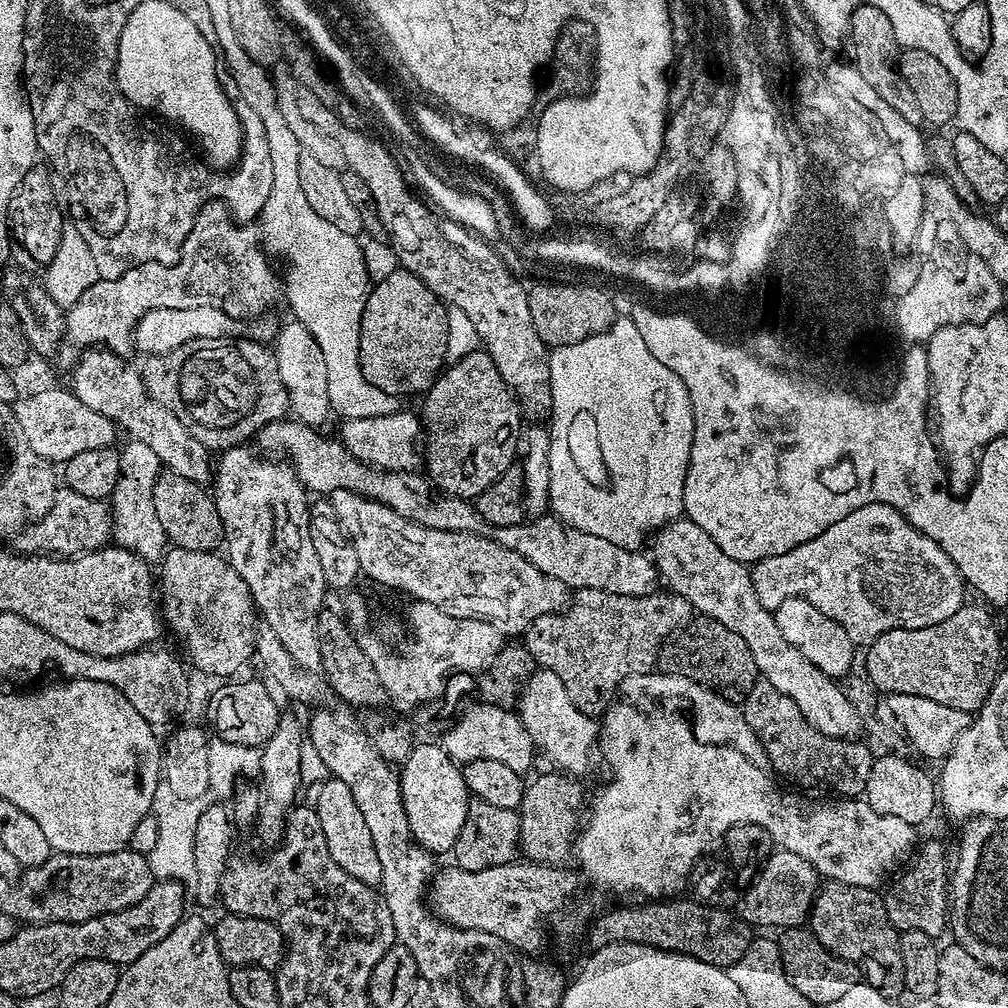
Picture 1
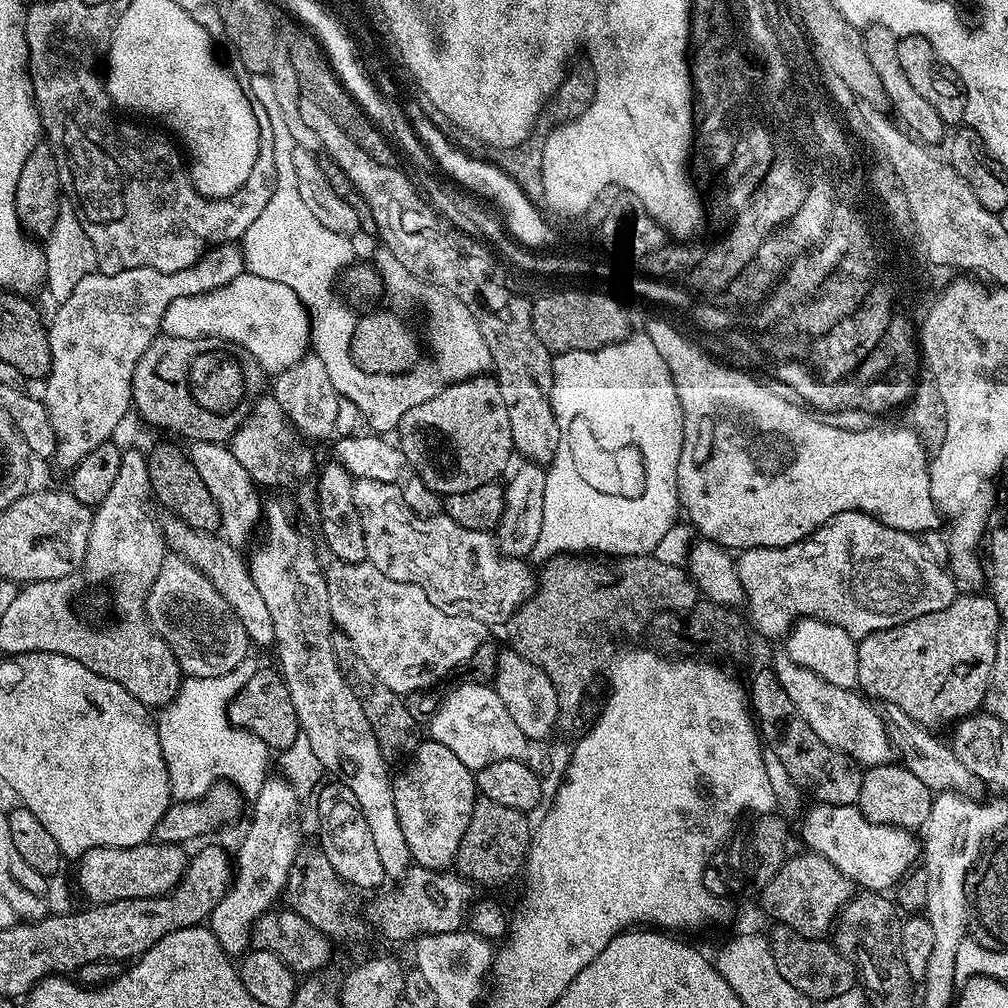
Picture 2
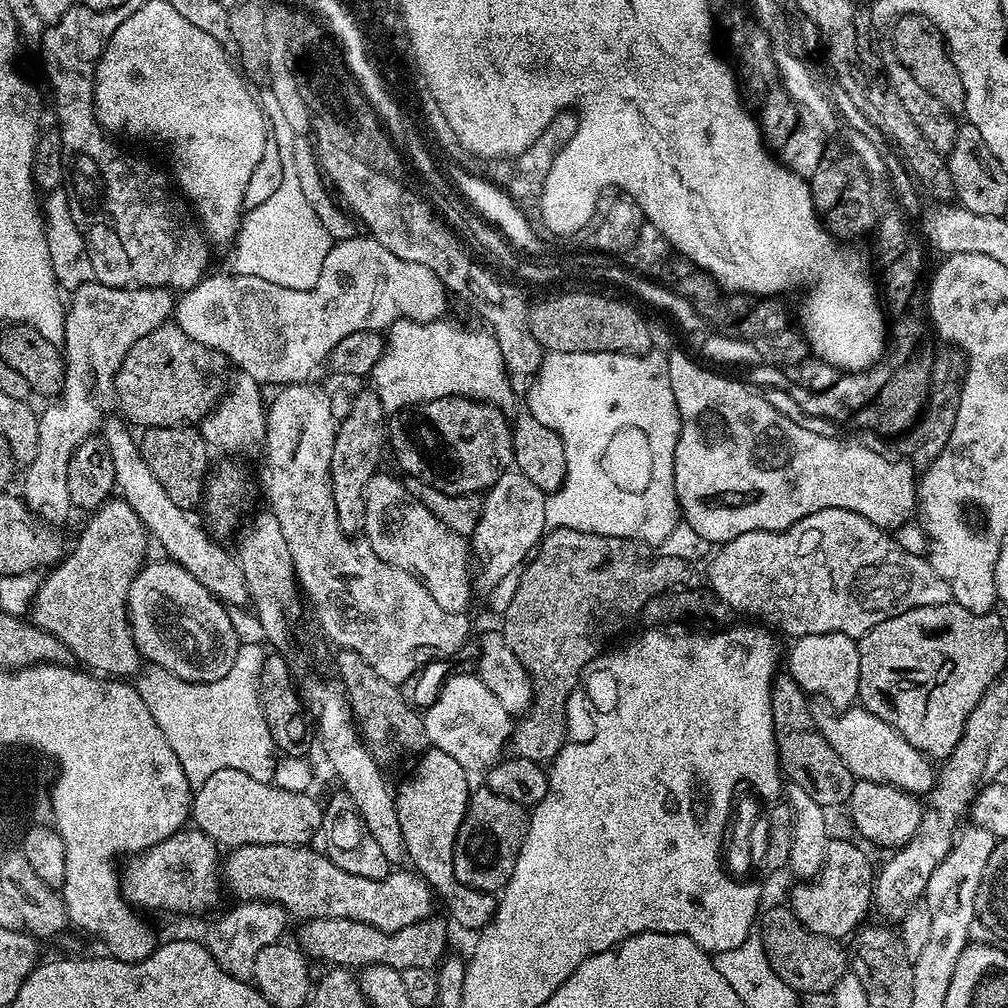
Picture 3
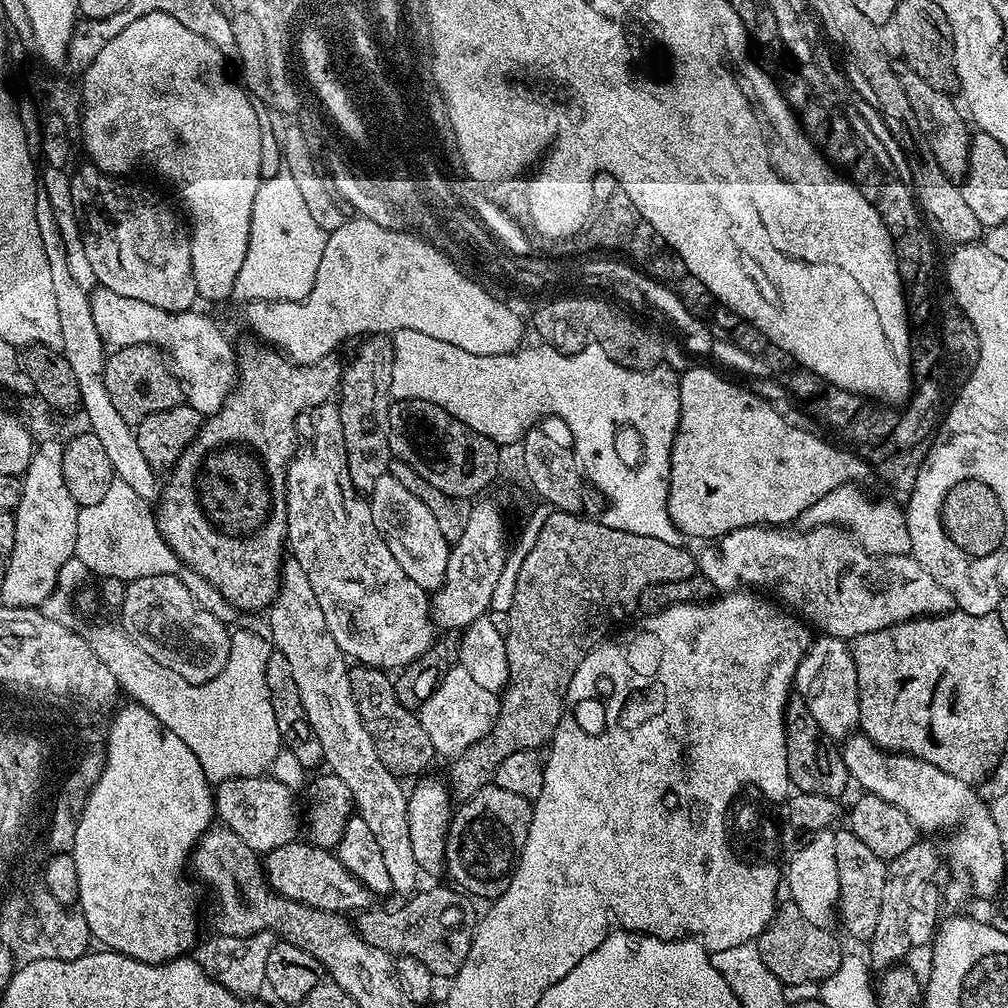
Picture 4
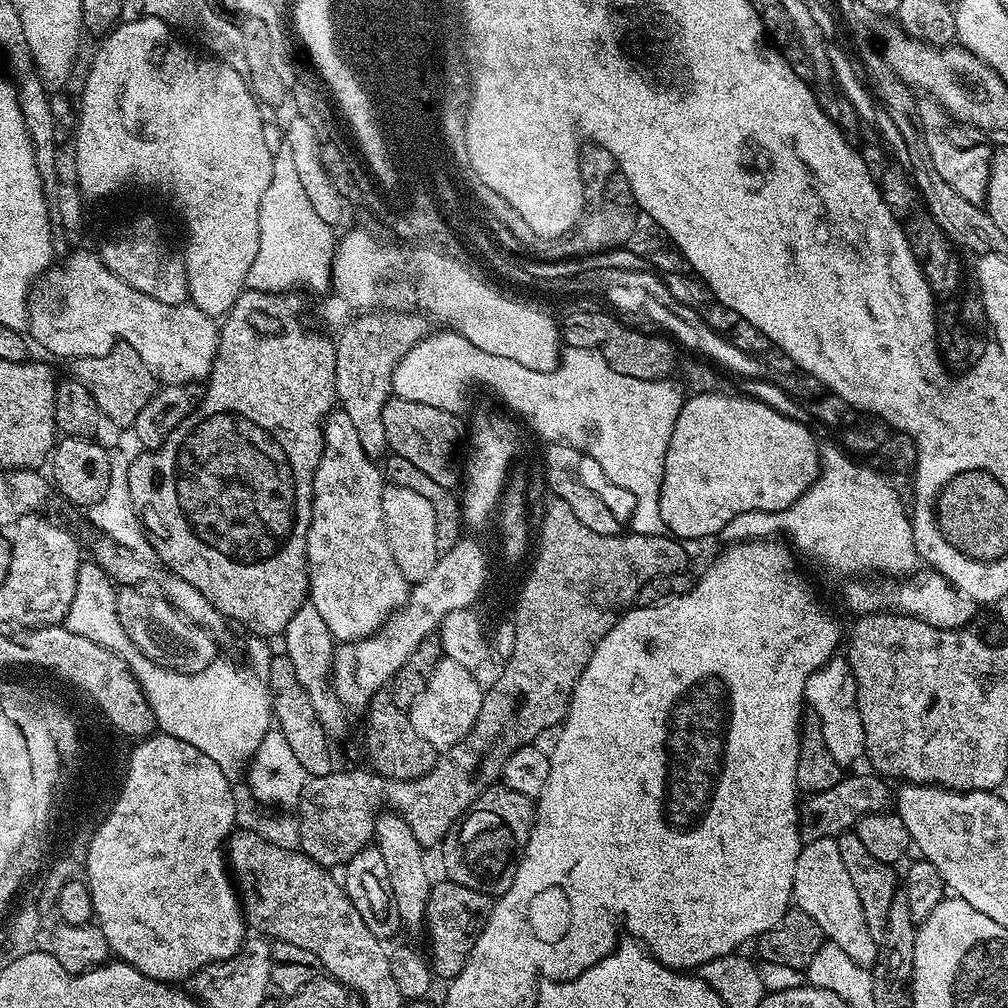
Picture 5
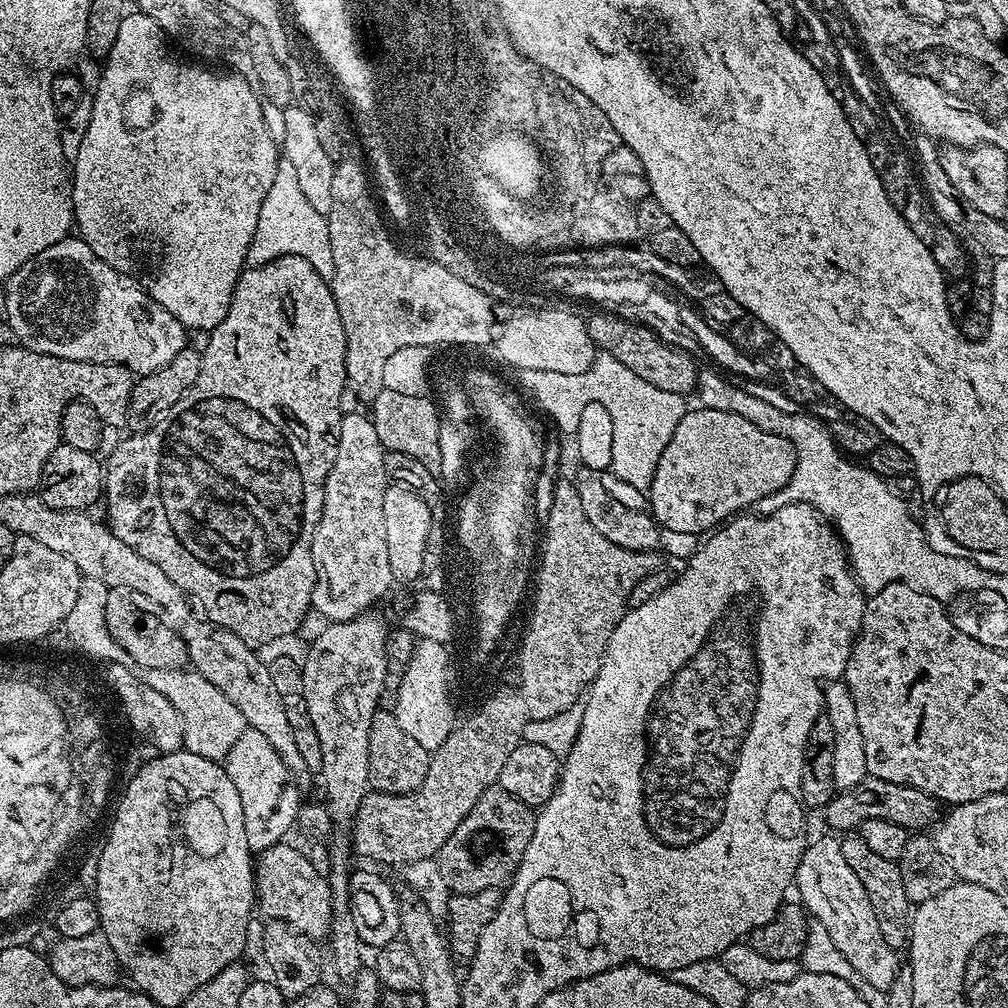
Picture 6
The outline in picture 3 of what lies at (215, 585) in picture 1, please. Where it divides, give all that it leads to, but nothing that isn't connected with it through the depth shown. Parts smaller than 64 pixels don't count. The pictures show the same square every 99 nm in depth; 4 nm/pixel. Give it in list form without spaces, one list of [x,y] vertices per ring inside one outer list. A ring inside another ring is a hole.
[[[162,558],[157,564],[145,563],[134,582],[130,582],[128,625],[132,627],[137,650],[149,665],[162,667],[192,684],[205,684],[222,678],[230,666],[234,666],[241,646],[227,607],[206,586],[202,586],[194,574],[168,558]]]

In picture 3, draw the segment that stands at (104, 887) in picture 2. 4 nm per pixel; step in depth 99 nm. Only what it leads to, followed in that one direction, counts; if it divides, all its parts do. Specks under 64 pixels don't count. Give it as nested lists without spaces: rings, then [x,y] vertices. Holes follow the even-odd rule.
[[[195,826],[185,827],[172,836],[133,855],[119,877],[123,899],[137,909],[161,908],[164,912],[208,912],[222,893],[222,852],[215,840]]]

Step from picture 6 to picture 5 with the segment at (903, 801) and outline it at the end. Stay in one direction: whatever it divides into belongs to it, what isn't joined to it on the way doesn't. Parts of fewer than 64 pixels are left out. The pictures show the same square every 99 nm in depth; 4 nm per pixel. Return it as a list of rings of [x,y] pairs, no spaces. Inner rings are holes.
[[[866,772],[845,775],[830,790],[807,795],[801,801],[797,813],[801,841],[808,843],[820,841],[822,837],[838,838],[842,833],[851,831],[862,817],[887,811],[892,804],[892,790],[887,786],[890,787],[882,776]]]

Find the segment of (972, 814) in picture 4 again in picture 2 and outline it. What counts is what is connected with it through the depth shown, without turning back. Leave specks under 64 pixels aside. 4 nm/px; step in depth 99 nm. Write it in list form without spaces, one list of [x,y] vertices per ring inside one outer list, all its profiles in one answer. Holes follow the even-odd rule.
[[[780,654],[774,663],[774,671],[778,682],[782,682],[782,690],[790,694],[790,702],[798,706],[798,714],[806,718],[810,730],[814,730],[826,746],[846,754],[864,768],[887,764],[893,759],[894,749],[879,711],[859,691],[834,686],[826,682],[826,678],[818,678],[814,670],[798,666],[798,662],[791,660],[787,654]]]

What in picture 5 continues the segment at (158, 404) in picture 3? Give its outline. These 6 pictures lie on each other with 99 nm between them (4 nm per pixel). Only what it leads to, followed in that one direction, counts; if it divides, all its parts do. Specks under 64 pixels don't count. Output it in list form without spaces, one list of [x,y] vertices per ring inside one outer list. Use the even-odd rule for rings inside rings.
[[[118,343],[101,356],[75,357],[71,364],[71,375],[82,381],[90,394],[94,394],[94,402],[98,402],[101,417],[116,422],[120,427],[131,428],[135,425],[138,410],[150,402],[158,387],[156,376],[146,370],[146,362],[138,358],[138,350],[129,344]]]

